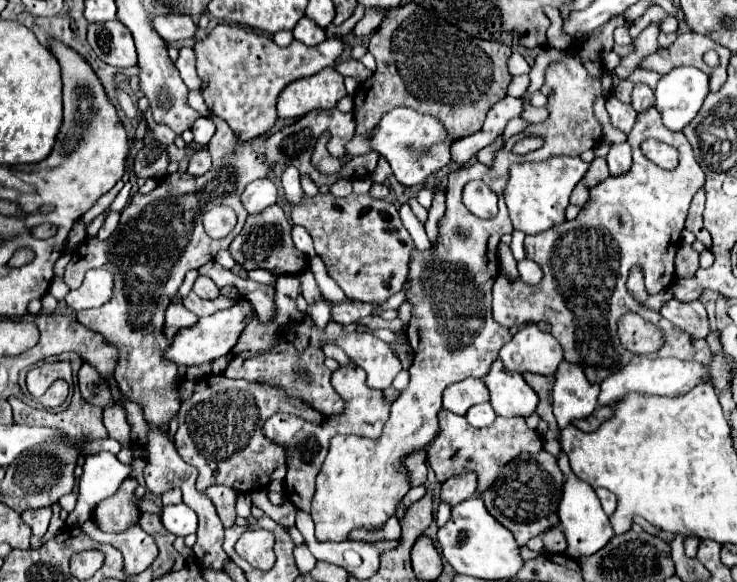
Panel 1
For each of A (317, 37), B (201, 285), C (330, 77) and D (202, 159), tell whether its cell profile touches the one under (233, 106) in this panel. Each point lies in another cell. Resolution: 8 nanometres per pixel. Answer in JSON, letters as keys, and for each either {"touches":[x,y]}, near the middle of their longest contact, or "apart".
{"A":{"touches":[311,46]},"B":"apart","C":{"touches":[296,80]},"D":"apart"}

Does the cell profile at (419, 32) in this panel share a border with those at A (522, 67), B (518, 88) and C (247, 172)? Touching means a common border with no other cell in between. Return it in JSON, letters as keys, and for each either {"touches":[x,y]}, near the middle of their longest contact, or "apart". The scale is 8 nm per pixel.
{"A":{"touches":[507,64]},"B":{"touches":[508,86]},"C":{"touches":[349,140]}}

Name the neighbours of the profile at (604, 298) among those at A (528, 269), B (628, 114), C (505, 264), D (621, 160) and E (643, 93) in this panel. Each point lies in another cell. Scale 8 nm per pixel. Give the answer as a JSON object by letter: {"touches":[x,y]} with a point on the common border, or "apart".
{"A":{"touches":[540,268]},"B":{"touches":[634,123]},"C":{"touches":[510,280]},"D":{"touches":[631,164]},"E":{"touches":[645,110]}}

